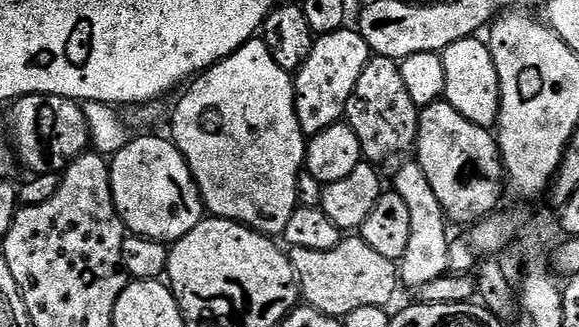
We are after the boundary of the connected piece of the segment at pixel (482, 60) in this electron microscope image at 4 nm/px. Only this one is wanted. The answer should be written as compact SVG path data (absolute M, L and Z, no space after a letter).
M479 37L453 41L441 54L445 65L445 102L453 105L461 117L473 121L473 125L494 128L499 118L499 78L486 42Z

